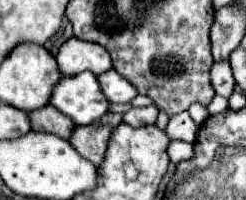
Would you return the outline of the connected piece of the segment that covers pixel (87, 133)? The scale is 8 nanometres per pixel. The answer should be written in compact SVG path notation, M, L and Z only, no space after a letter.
M107 112L101 120L97 120L95 124L89 126L77 126L73 136L71 136L71 144L77 148L77 152L91 160L97 168L101 166L105 152L107 152L107 142L113 134L113 130L121 124L121 114L113 114Z

